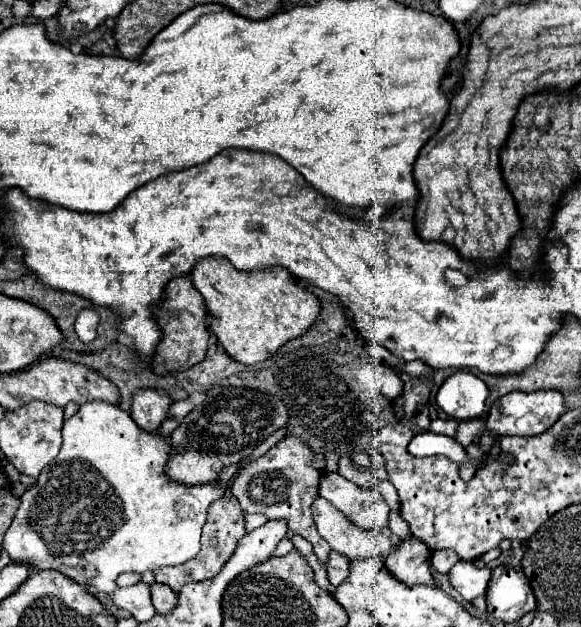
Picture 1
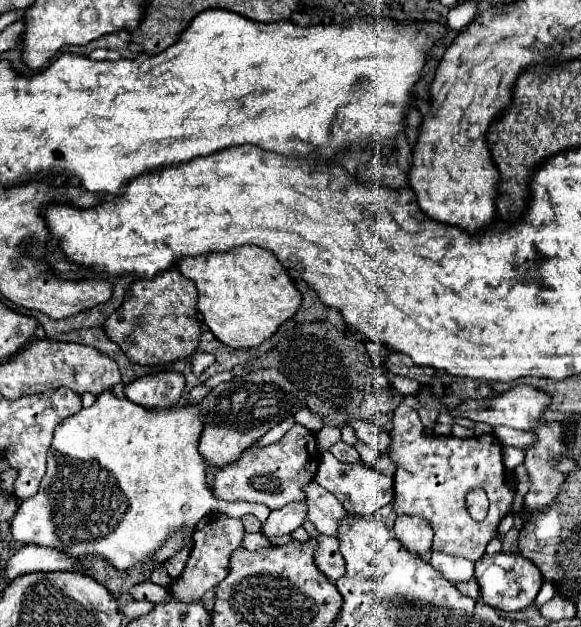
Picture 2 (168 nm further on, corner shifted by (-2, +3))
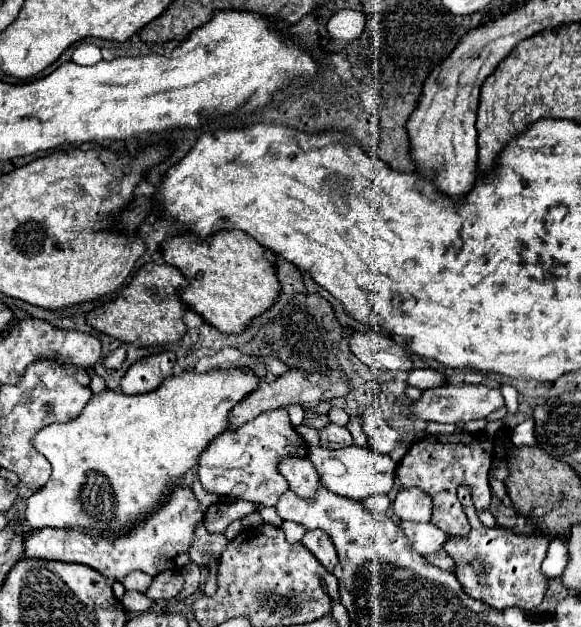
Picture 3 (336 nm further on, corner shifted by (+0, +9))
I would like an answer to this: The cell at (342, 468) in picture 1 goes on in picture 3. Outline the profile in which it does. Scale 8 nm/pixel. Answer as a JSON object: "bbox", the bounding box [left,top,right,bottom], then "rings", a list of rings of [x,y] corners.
{"bbox":[320,423,352,449],"rings":[[[330,423],[328,427],[320,429],[320,445],[326,449],[340,449],[340,447],[350,447],[352,445],[352,435],[346,427]]]}

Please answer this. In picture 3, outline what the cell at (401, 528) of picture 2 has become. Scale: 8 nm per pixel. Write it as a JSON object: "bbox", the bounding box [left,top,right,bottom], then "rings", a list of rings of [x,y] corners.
{"bbox":[394,487,432,521],"rings":[[[412,487],[412,489],[404,489],[398,491],[396,501],[394,501],[394,513],[400,519],[406,521],[430,521],[432,515],[432,503],[428,499],[428,495],[424,495],[424,491]]]}

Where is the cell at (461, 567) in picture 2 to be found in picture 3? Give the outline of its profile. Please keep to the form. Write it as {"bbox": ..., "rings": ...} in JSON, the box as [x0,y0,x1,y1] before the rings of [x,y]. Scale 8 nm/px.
{"bbox":[400,521,448,553],"rings":[[[400,521],[402,531],[406,533],[406,537],[410,539],[412,547],[420,553],[434,553],[440,551],[442,545],[446,543],[448,535],[444,535],[444,531],[440,531],[436,525],[432,523],[412,523],[412,521]]]}

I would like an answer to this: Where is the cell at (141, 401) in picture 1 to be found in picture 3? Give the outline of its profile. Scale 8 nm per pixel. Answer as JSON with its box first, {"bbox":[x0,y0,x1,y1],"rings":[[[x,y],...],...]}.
{"bbox":[122,351,176,393],"rings":[[[162,351],[136,361],[122,377],[122,393],[150,393],[160,387],[160,383],[172,375],[176,363],[174,351]]]}

